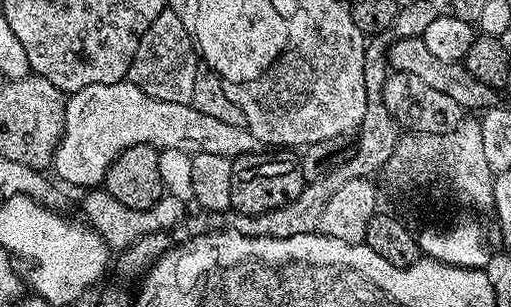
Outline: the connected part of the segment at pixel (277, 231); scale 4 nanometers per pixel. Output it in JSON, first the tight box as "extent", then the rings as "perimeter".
{"extent":[119,44,401,274],"perimeter":[[[368,44],[365,51],[365,91],[367,92],[367,106],[365,107],[365,119],[357,130],[357,144],[354,153],[346,161],[331,169],[318,183],[304,184],[301,195],[293,199],[289,204],[277,207],[268,213],[249,215],[237,213],[229,208],[225,211],[194,211],[184,215],[169,232],[151,233],[147,237],[140,237],[130,249],[122,254],[119,265],[127,273],[142,274],[148,268],[149,263],[154,263],[172,248],[173,242],[182,243],[192,241],[206,233],[217,233],[221,229],[227,229],[230,233],[245,235],[246,237],[268,237],[269,239],[289,239],[289,235],[305,235],[316,232],[319,228],[321,211],[325,211],[325,203],[342,187],[349,183],[349,179],[374,178],[389,161],[389,155],[393,153],[393,147],[397,147],[401,136],[401,130],[395,124],[393,115],[389,115],[389,107],[385,107],[383,88],[389,72],[389,62],[384,46]]]}

